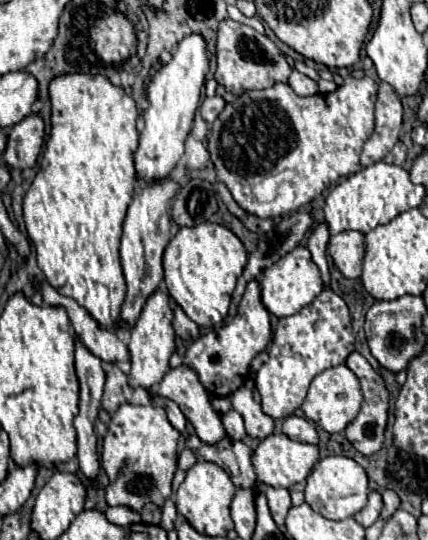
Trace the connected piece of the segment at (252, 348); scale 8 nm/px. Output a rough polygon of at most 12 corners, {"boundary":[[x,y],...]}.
{"boundary":[[252,280],[230,322],[188,346],[216,398],[244,386],[272,340],[270,314]]}

